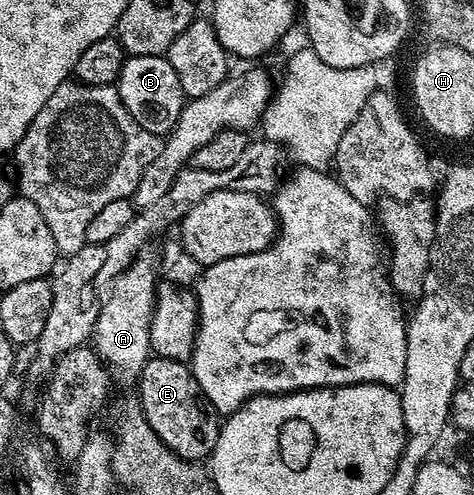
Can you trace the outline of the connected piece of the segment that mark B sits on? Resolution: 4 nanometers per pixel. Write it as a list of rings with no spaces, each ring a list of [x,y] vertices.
[[[132,55],[124,58],[117,86],[125,109],[133,121],[141,125],[141,129],[166,137],[175,128],[177,117],[181,117],[185,96],[181,81],[177,81],[177,73],[173,70],[173,65],[169,65],[166,55]]]

